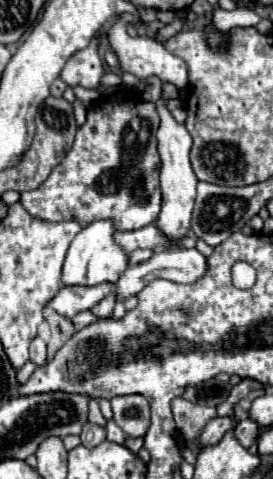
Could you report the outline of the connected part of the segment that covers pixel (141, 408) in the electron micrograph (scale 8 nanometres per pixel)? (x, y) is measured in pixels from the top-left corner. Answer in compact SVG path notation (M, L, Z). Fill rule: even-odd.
M142 395L112 397L112 411L116 425L128 437L144 437L150 427L150 405Z

